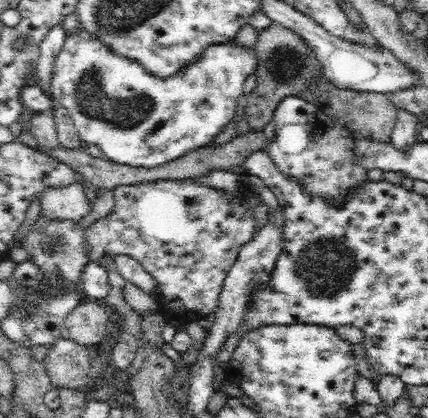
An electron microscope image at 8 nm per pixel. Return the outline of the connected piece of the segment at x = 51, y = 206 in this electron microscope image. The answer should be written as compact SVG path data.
M81 184L69 187L48 187L41 196L41 212L49 221L73 221L77 223L92 210Z

